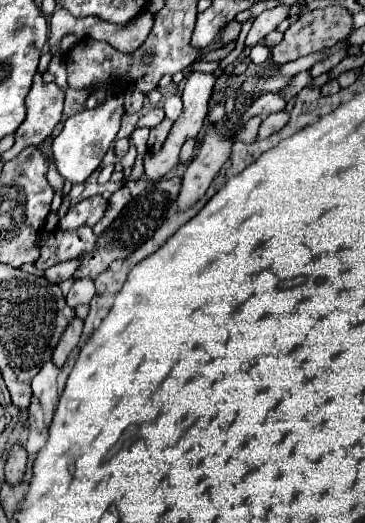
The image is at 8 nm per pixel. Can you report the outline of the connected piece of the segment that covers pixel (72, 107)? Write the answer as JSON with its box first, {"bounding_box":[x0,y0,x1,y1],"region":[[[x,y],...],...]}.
{"bounding_box":[63,87,88,114],"region":[[[70,87],[65,92],[63,113],[76,114],[85,109],[84,104],[88,98],[86,90],[74,90]]]}

